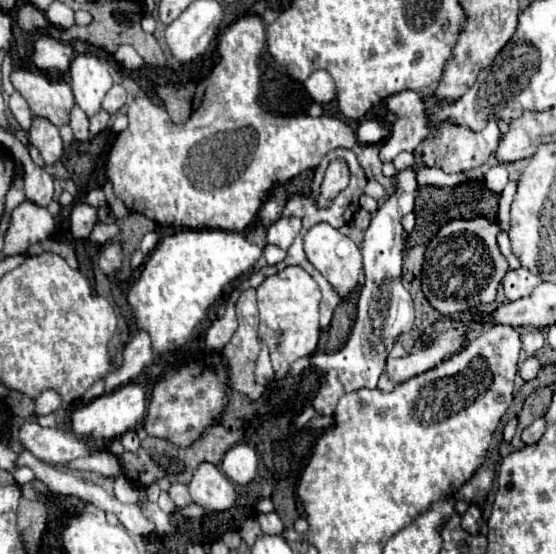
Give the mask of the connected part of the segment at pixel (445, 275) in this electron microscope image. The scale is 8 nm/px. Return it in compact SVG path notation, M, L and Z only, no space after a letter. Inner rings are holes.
M486 218L450 220L430 240L422 270L422 290L438 312L448 316L494 302L496 290L508 272L508 262L496 246L498 232L498 224Z

